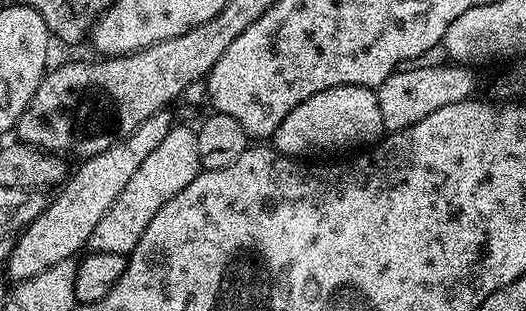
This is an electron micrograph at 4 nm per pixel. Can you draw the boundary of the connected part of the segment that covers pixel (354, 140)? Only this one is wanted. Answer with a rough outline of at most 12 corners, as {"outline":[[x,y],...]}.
{"outline":[[341,84],[280,122],[291,158],[366,150],[383,139],[378,93]]}

